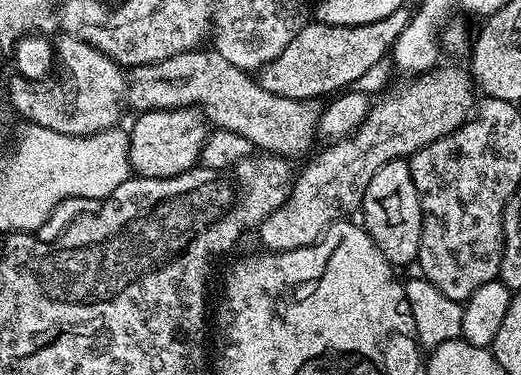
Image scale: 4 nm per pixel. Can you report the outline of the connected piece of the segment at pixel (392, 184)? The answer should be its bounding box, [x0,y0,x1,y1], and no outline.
[359,160,424,267]

